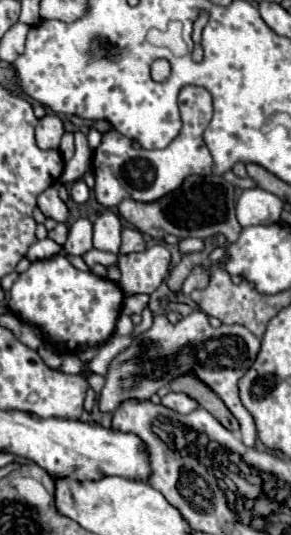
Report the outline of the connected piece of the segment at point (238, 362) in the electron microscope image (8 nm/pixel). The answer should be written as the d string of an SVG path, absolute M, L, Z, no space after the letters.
M193 311L177 323L171 323L163 313L155 315L153 325L147 331L135 335L133 343L127 345L109 363L105 373L105 385L97 395L99 411L113 413L121 407L121 403L131 399L149 401L161 387L169 387L169 381L173 381L173 377L181 377L181 373L193 373L197 379L205 381L205 385L209 385L209 389L213 389L213 393L217 393L227 409L239 419L241 439L253 449L257 441L255 423L249 411L239 401L237 379L243 377L245 371L253 365L259 353L259 345L259 337L243 325L213 327L207 313L201 311Z

